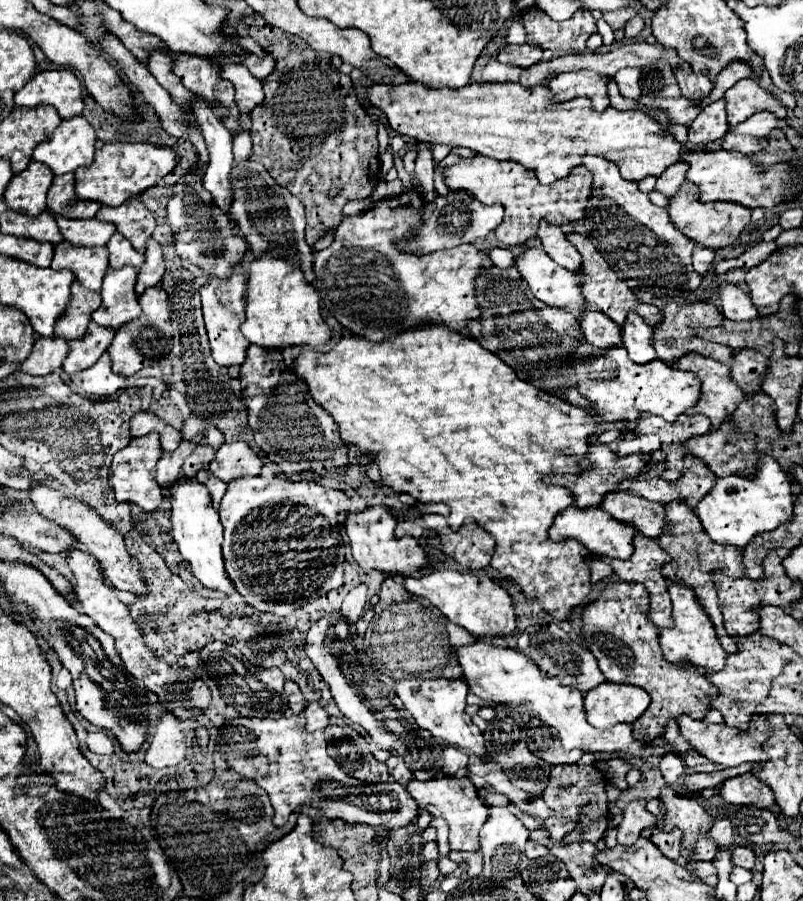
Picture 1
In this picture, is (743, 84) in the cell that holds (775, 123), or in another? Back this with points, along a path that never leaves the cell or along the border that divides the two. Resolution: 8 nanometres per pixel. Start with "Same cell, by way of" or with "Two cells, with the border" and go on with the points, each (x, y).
Two cells, with the border (729, 125), (743, 123), (746, 119), (760, 111), (766, 110), (777, 113)

